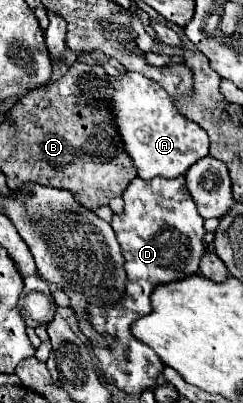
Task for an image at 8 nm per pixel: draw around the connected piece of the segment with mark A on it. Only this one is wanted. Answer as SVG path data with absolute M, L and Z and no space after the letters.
M125 73L125 75L117 75L117 77L107 77L107 81L111 85L113 93L101 95L97 101L105 103L107 109L111 111L113 123L115 123L115 129L121 137L125 153L131 157L131 163L137 169L137 175L141 179L153 179L157 175L165 177L165 179L175 179L175 177L183 175L193 163L197 163L199 159L209 155L209 137L205 135L205 131L201 131L201 127L197 127L197 123L185 119L173 107L171 97L167 95L167 91L159 83L147 79L141 73Z

